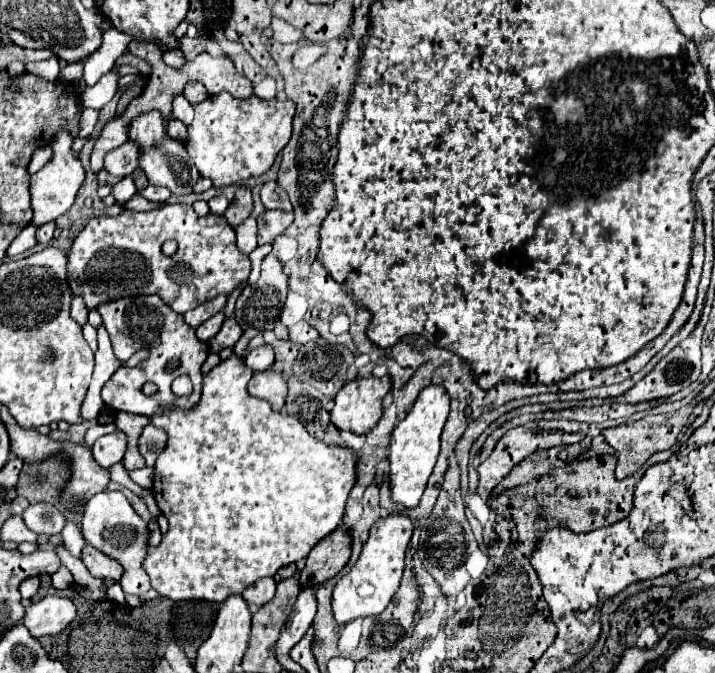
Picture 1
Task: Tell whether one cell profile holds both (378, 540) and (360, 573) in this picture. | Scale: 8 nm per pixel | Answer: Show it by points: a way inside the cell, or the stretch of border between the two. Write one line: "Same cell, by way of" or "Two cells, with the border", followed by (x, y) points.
Same cell, by way of (368, 558)

